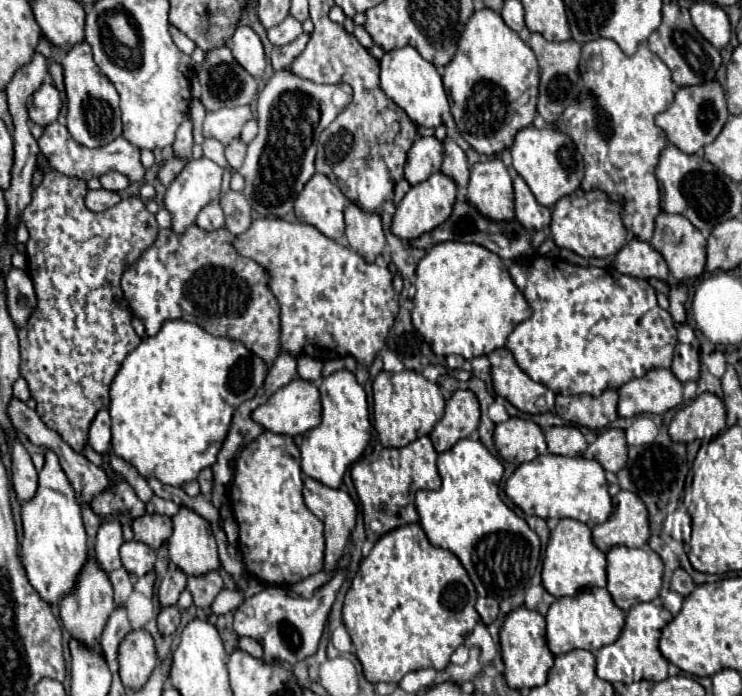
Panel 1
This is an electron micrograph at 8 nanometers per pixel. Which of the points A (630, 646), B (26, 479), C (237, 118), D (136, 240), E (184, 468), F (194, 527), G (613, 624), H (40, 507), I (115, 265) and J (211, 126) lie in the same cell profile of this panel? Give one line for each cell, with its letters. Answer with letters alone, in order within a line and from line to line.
A
B
C J
D I
E
F
G
H

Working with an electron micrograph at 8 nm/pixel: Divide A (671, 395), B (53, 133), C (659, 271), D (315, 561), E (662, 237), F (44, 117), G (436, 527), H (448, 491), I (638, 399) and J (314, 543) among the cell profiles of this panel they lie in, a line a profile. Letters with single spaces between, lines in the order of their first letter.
A I
B
C
D J
E
F
G H

